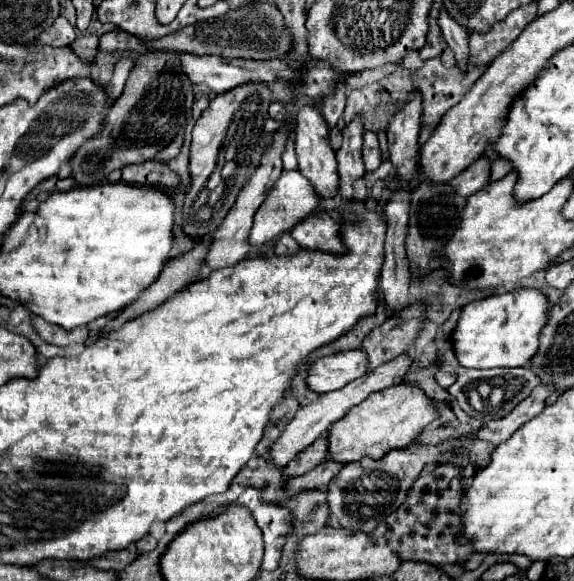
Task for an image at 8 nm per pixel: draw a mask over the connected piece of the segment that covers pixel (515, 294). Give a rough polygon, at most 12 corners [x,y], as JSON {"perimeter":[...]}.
{"perimeter":[[518,288],[470,302],[452,334],[464,368],[524,366],[550,298]]}

